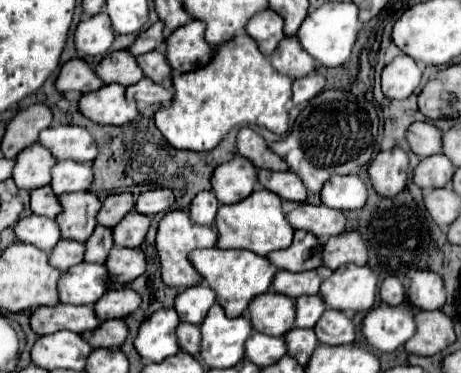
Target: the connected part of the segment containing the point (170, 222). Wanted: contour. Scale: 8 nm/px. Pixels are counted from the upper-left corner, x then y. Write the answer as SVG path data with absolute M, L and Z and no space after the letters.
M188 211L166 213L166 217L158 225L158 235L156 235L156 249L158 249L158 255L160 255L160 263L162 263L164 283L172 285L172 287L192 287L192 285L202 283L202 275L190 263L188 253L192 249L200 249L200 247L214 247L216 241L218 241L216 229L212 229L208 225L192 223Z

